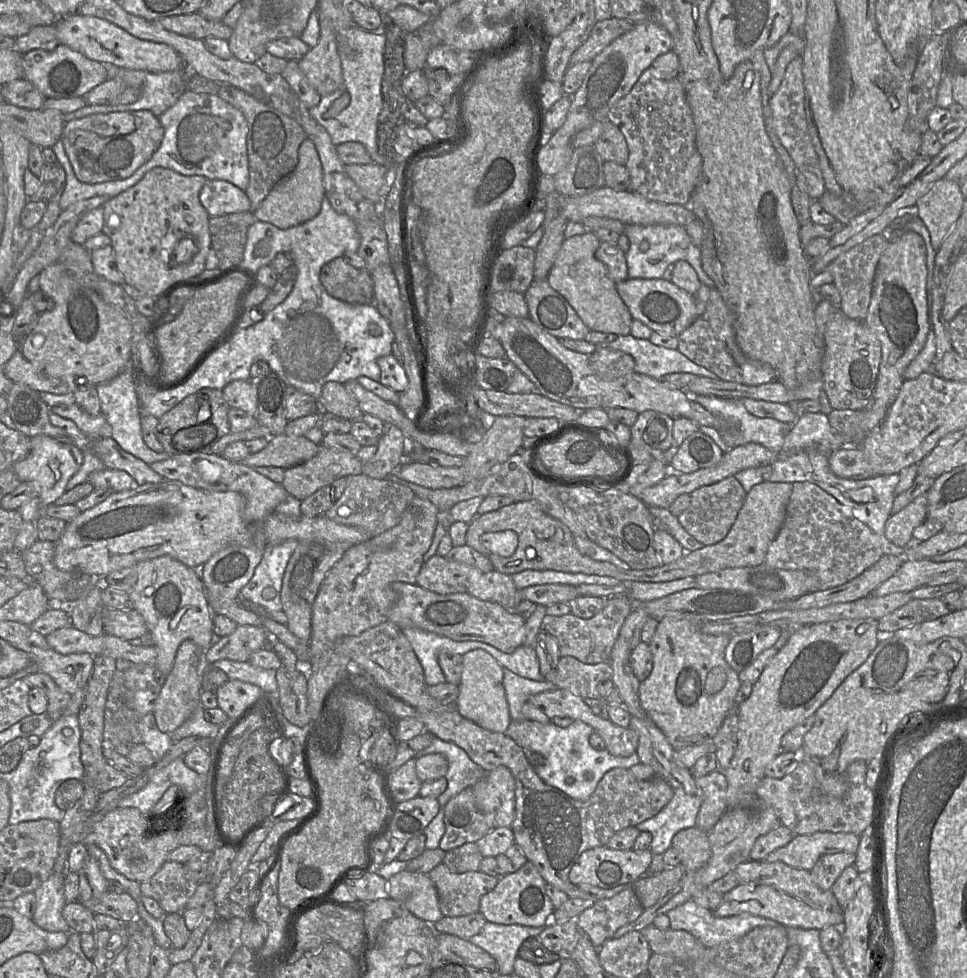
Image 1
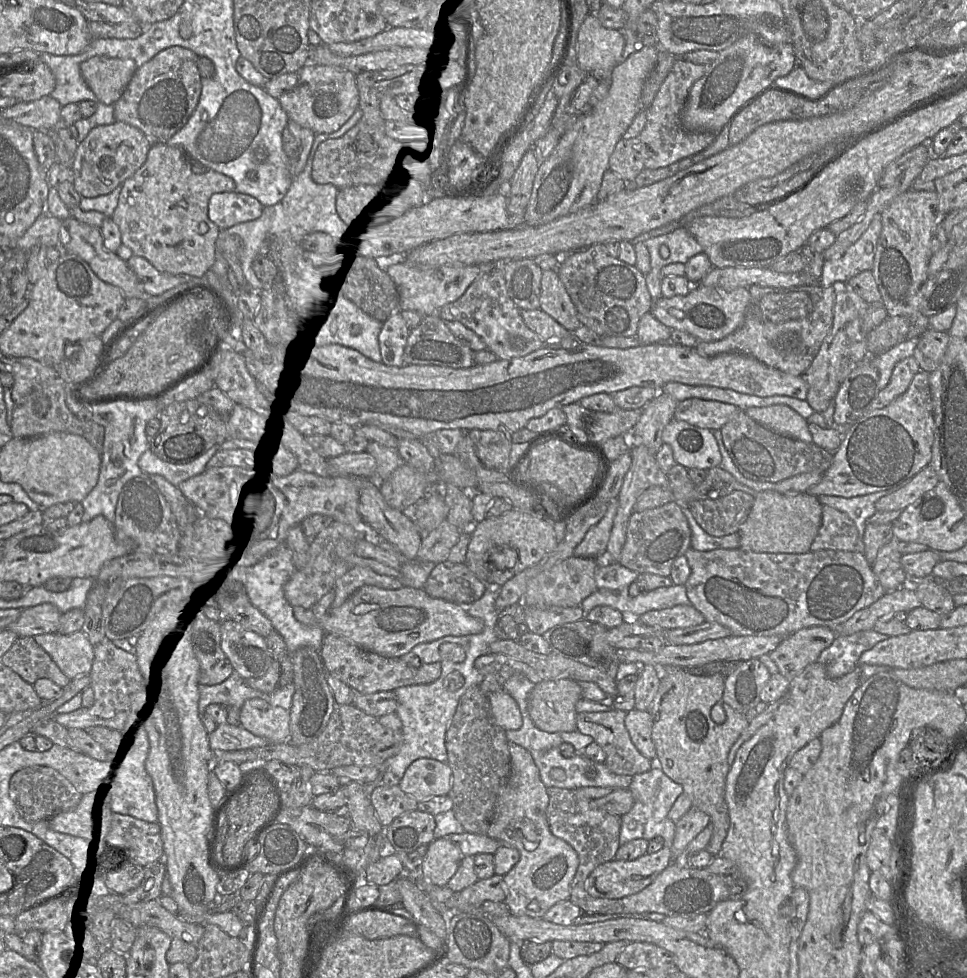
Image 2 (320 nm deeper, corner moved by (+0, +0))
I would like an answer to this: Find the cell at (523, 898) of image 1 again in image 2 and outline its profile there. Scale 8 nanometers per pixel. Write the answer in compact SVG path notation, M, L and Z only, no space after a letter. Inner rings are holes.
M508 742L508 748L511 772L498 795L486 835L520 853L517 864L503 876L506 890L504 902L509 912L514 916L542 918L553 905L569 900L570 885L579 865L579 858L571 845L550 831L546 815L549 796L531 754L514 743Z

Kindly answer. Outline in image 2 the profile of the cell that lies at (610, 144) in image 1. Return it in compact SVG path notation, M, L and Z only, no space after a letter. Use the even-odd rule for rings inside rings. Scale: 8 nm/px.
M638 138L621 139L609 159L609 170L625 181L633 181L644 169L646 147Z

